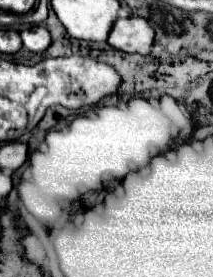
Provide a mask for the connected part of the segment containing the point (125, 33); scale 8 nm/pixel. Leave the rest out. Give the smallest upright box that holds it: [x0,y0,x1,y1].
[109,17,155,55]

